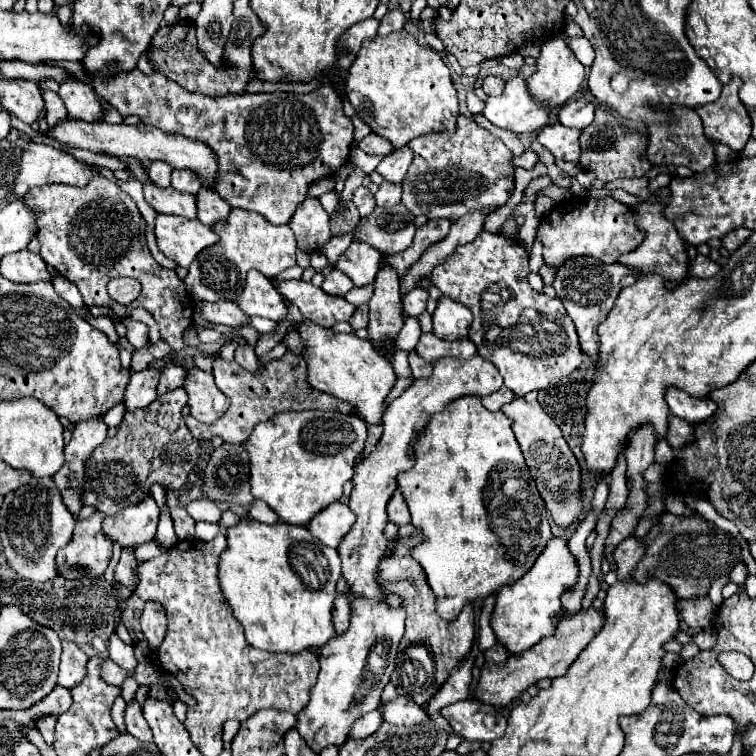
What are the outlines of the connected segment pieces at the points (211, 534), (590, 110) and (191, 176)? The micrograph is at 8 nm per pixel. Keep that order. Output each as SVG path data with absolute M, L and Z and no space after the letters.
M200 521L195 526L195 538L200 541L211 541L219 532L220 527L217 524Z
M572 99L568 103L564 103L558 111L558 121L566 127L574 127L574 129L586 129L594 119L594 105L582 99Z
M174 169L172 171L172 189L174 191L184 191L184 193L198 193L200 191L200 179L196 177L196 173L188 171L188 169Z

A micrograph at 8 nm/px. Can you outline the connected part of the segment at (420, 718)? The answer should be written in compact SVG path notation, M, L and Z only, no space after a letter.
M396 697L394 701L384 705L384 721L392 723L392 725L412 727L412 725L422 725L422 723L430 721L430 717L412 699Z

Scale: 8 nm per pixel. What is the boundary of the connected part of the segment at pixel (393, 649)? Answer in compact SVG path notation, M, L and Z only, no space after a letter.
M388 595L382 603L354 599L352 625L340 637L334 637L318 649L320 673L310 691L308 705L296 715L296 731L314 753L330 745L344 745L352 725L380 703L382 689L390 681L400 639L404 635L404 611L400 597Z

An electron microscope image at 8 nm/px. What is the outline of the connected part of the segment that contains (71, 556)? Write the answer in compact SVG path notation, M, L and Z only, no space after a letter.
M96 513L90 519L78 519L72 541L59 549L56 556L59 576L80 579L82 575L104 575L104 569L112 559L112 541L108 541L102 531L104 517L104 513Z

